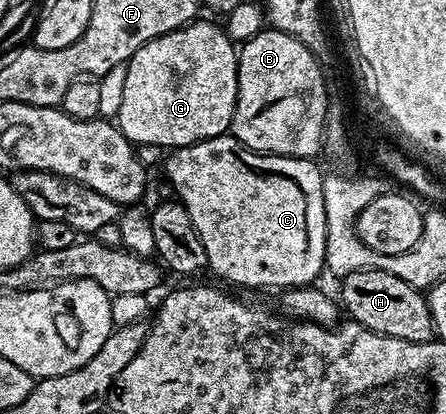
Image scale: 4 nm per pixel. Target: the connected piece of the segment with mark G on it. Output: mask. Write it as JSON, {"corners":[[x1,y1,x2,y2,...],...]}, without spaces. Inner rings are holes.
{"corners":[[195,21,185,27,164,33,148,41,125,64,124,97,116,126,123,137,135,145,187,147,217,135,227,134,234,121,234,106,238,100,238,52,233,39,221,26]]}

